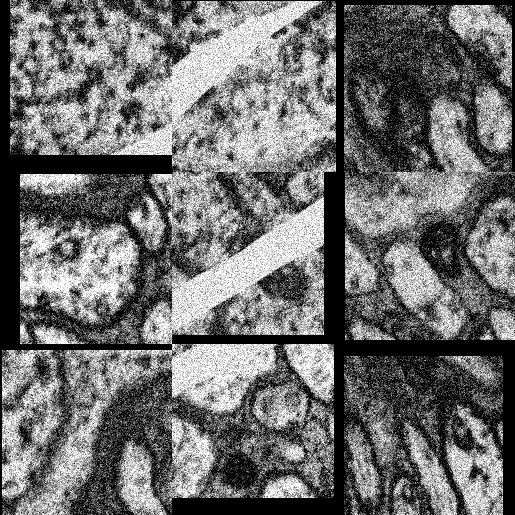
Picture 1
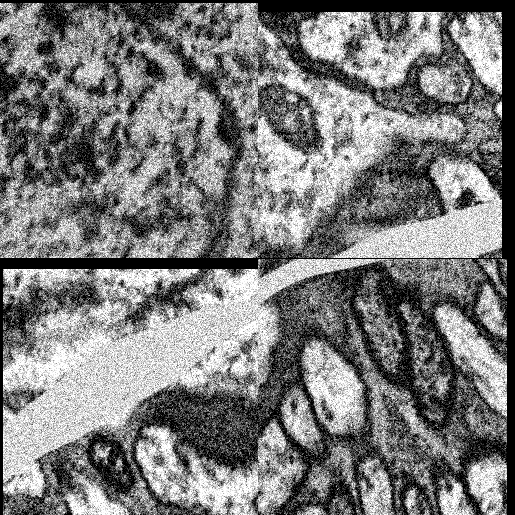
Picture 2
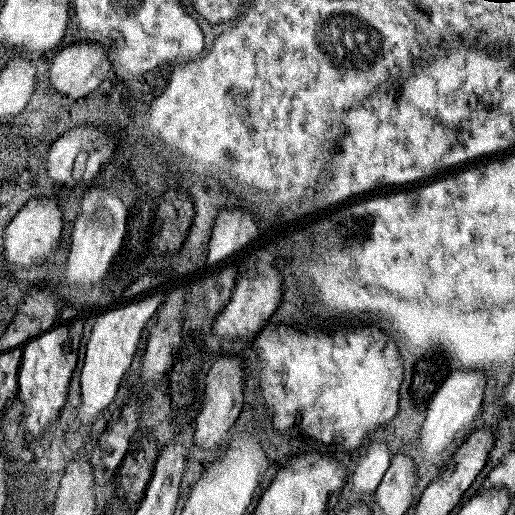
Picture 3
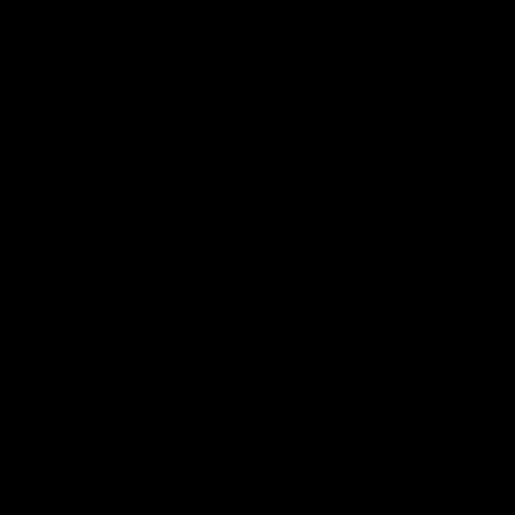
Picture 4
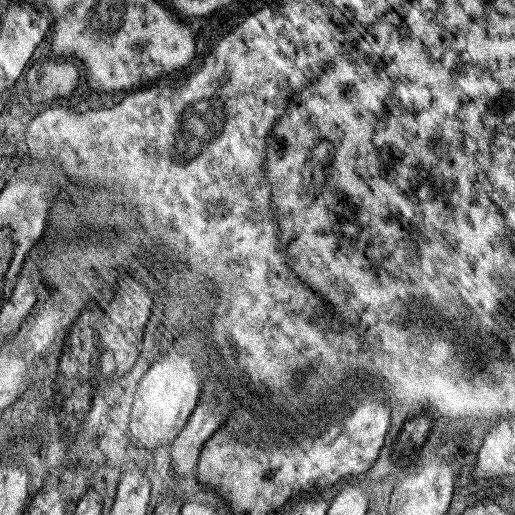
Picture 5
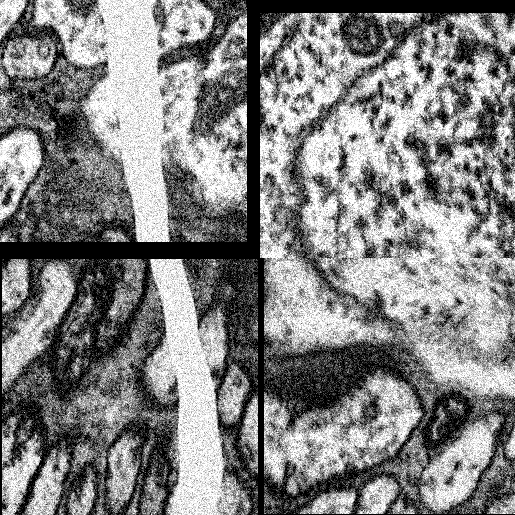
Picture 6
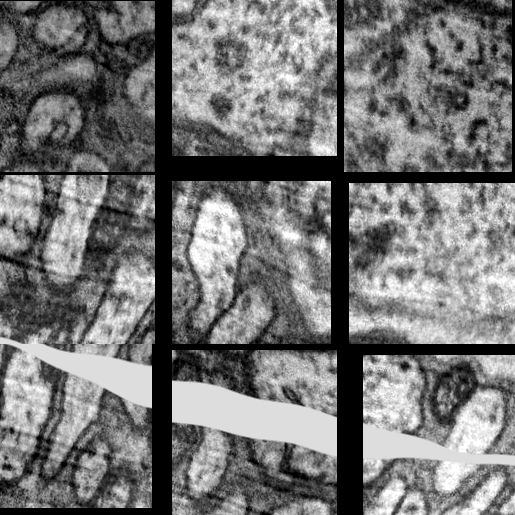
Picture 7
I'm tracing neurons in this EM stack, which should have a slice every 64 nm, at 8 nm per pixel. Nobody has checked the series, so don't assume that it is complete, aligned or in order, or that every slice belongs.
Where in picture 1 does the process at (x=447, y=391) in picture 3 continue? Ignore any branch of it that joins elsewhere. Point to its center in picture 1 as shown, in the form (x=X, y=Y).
(x=413, y=278)

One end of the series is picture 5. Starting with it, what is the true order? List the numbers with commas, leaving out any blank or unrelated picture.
5, 2, 6, 1, 7, 3

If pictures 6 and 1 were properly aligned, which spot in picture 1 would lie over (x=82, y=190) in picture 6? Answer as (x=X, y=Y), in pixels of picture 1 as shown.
(x=411, y=55)

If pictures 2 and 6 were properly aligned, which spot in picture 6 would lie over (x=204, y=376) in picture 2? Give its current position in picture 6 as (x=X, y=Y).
(x=330, y=344)

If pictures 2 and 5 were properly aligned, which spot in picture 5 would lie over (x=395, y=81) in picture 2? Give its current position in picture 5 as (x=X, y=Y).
(x=102, y=78)

